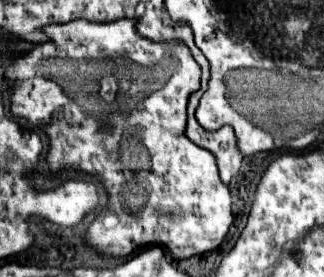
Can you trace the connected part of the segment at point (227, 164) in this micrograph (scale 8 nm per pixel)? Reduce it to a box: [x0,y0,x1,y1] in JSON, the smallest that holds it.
[185,110,241,184]

